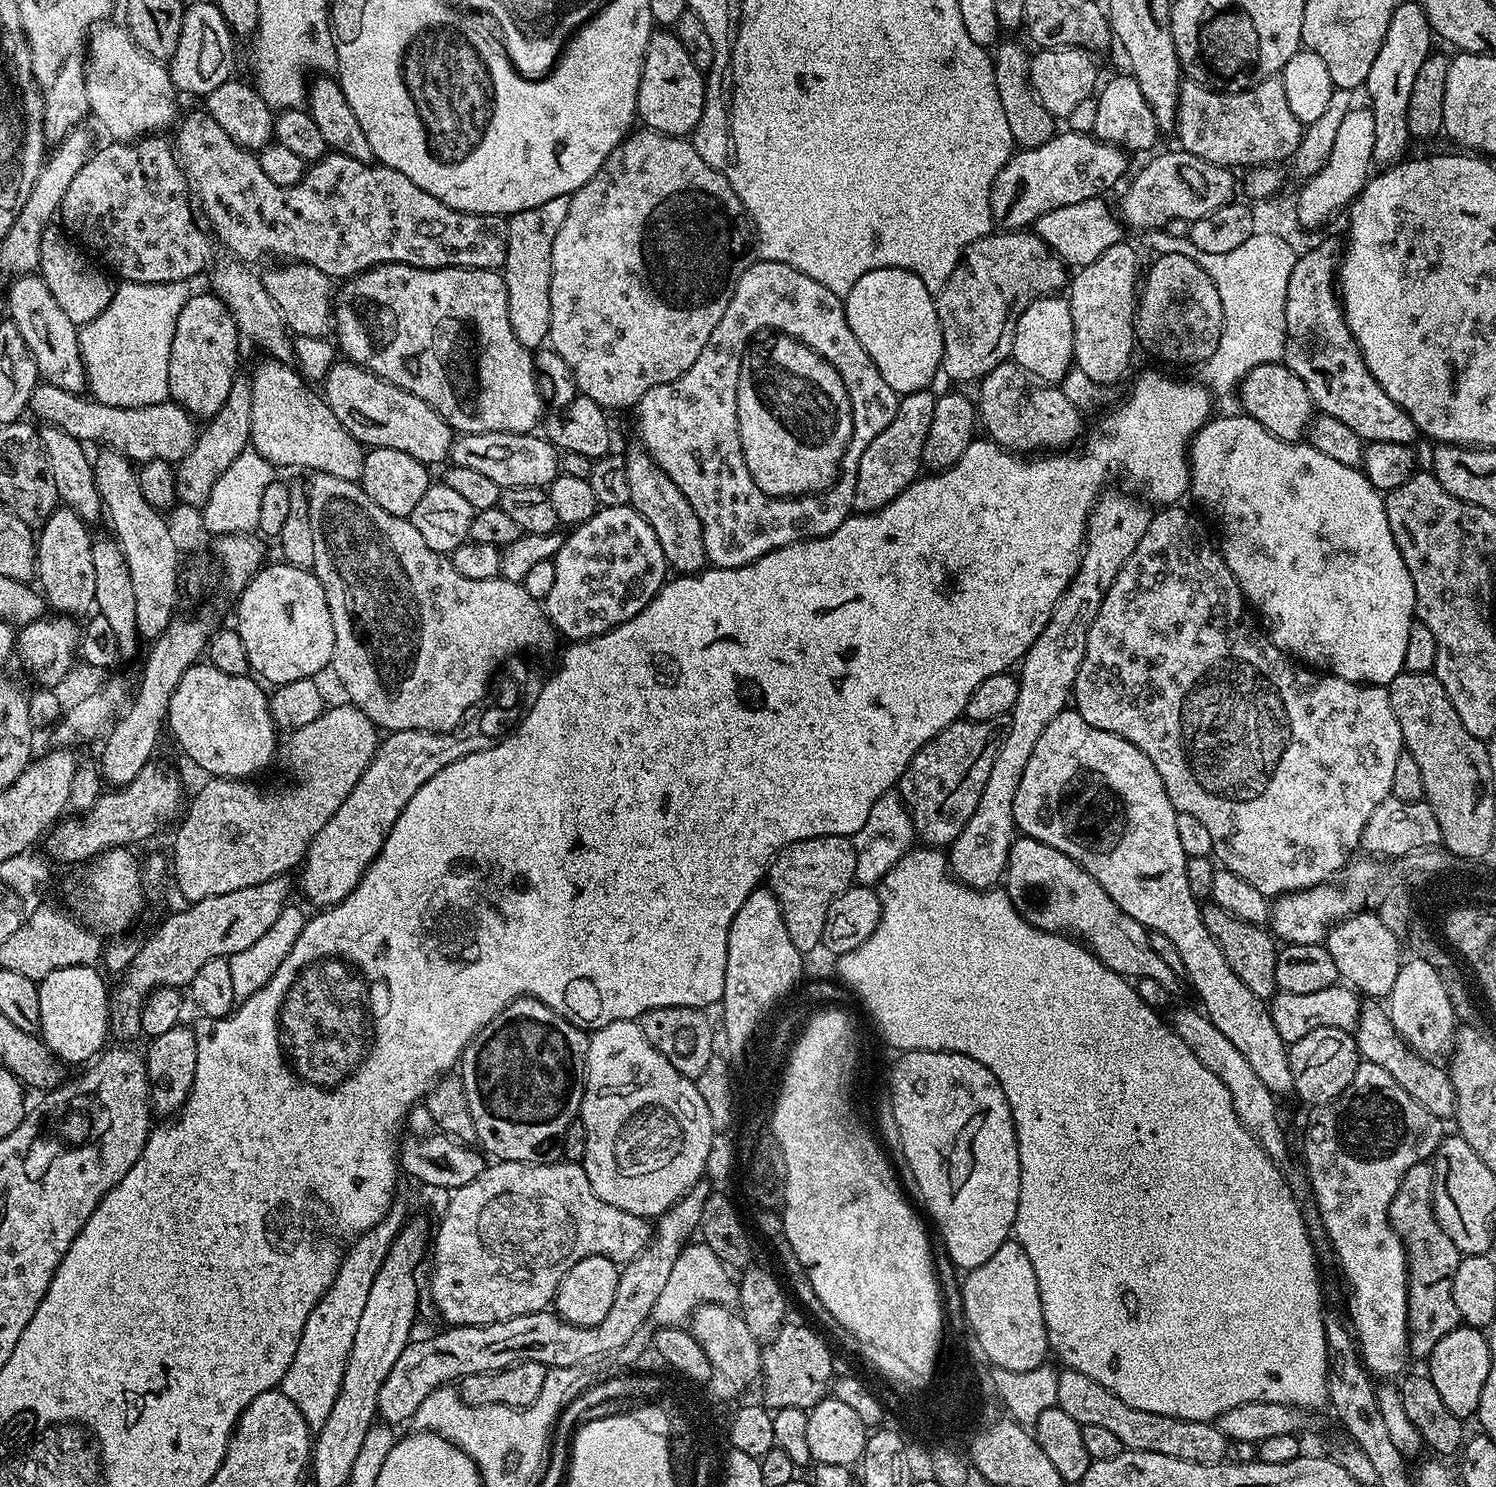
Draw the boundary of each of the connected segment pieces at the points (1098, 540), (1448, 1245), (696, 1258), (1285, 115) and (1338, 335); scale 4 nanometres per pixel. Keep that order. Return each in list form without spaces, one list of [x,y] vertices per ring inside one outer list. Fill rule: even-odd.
[[[1111,490],[1097,499],[1088,513],[1088,529],[1078,570],[1050,614],[1050,622],[1046,622],[1042,634],[1018,665],[1020,685],[1018,698],[1006,720],[1008,736],[1006,732],[1000,741],[994,766],[990,766],[986,786],[982,786],[982,798],[978,798],[978,806],[974,806],[970,822],[966,822],[962,834],[958,834],[946,852],[953,877],[967,888],[987,890],[999,885],[1005,875],[1008,855],[1018,832],[1014,822],[1014,794],[1018,794],[1022,770],[1026,770],[1026,762],[1030,762],[1034,745],[1038,738],[1042,738],[1042,730],[1046,730],[1046,726],[1050,726],[1050,722],[1069,707],[1078,678],[1078,666],[1082,666],[1082,658],[1086,654],[1090,626],[1094,626],[1094,618],[1098,618],[1098,610],[1114,578],[1118,578],[1118,570],[1122,570],[1126,558],[1134,554],[1134,546],[1142,542],[1142,534],[1146,534],[1146,526],[1152,521],[1149,505],[1141,500]]]
[[[1431,1163],[1416,1164],[1402,1178],[1398,1194],[1394,1194],[1390,1202],[1388,1221],[1408,1251],[1408,1354],[1413,1361],[1424,1362],[1432,1355],[1434,1346],[1442,1342],[1444,1335],[1462,1324],[1461,1320],[1454,1320],[1454,1316],[1432,1316],[1432,1310],[1422,1308],[1420,1302],[1420,1288],[1434,1282],[1451,1281],[1462,1255],[1458,1246],[1450,1242],[1450,1234],[1446,1234],[1446,1230],[1442,1230],[1436,1221],[1432,1209]]]
[[[689,1242],[678,1254],[678,1262],[670,1270],[666,1287],[658,1294],[658,1302],[654,1302],[651,1319],[656,1328],[671,1328],[691,1321],[693,1312],[703,1304],[737,1303],[737,1281],[732,1280],[733,1273],[720,1261],[718,1254],[710,1250],[703,1242]]]
[[[1279,78],[1264,80],[1245,92],[1211,92],[1200,84],[1181,83],[1180,105],[1176,115],[1175,133],[1180,134],[1179,147],[1192,156],[1202,158],[1206,162],[1220,164],[1224,168],[1232,168],[1236,164],[1243,166],[1259,166],[1262,164],[1279,165],[1279,160],[1288,160],[1300,148],[1300,139],[1306,132],[1305,125],[1294,118],[1289,103],[1286,102],[1286,90]]]
[[[1324,240],[1317,248],[1301,255],[1294,266],[1294,274],[1290,274],[1290,286],[1286,288],[1286,342],[1284,343],[1283,363],[1289,370],[1298,374],[1302,382],[1306,382],[1306,390],[1310,390],[1313,405],[1323,415],[1338,418],[1338,422],[1346,422],[1354,434],[1358,434],[1365,442],[1392,442],[1415,445],[1418,433],[1414,422],[1408,419],[1406,410],[1394,402],[1378,386],[1378,382],[1370,374],[1366,362],[1362,358],[1356,339],[1350,334],[1347,322],[1344,321],[1344,309],[1338,299],[1338,257],[1341,245],[1332,240]]]

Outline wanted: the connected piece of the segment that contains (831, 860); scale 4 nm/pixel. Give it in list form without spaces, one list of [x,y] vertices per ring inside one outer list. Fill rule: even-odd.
[[[819,836],[787,844],[772,860],[766,877],[766,887],[778,898],[790,942],[801,954],[821,947],[822,926],[826,926],[826,910],[856,880],[856,848],[847,836]]]

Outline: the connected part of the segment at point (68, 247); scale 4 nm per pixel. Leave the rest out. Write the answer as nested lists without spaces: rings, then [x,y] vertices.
[[[49,226],[44,232],[44,241],[40,247],[38,272],[44,277],[50,294],[54,294],[58,306],[62,306],[66,318],[70,318],[70,322],[74,322],[77,326],[83,326],[89,324],[94,318],[98,318],[98,314],[102,314],[102,310],[106,310],[106,306],[110,306],[114,284],[111,284],[87,260],[89,257],[59,227],[57,228]]]

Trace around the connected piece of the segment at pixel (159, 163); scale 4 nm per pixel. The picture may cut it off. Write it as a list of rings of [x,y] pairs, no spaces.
[[[199,111],[190,113],[185,120],[183,117],[175,125],[176,156],[180,159],[180,164],[176,161],[176,156],[172,153],[171,146],[168,145],[167,135],[164,134],[145,136],[135,142],[108,142],[105,148],[97,147],[92,155],[88,157],[88,161],[82,166],[82,170],[78,170],[74,182],[70,182],[70,187],[66,190],[66,198],[62,198],[58,216],[59,219],[64,219],[65,225],[63,224],[63,227],[73,237],[80,236],[81,241],[79,240],[79,243],[89,253],[97,252],[121,276],[119,278],[121,281],[133,284],[169,284],[179,280],[188,282],[191,281],[191,276],[196,276],[204,267],[206,267],[205,269],[209,267],[208,240],[200,233],[199,226],[192,221],[192,208],[188,205],[187,198],[180,193],[180,168],[184,171],[185,178],[190,183],[196,184],[196,196],[200,199],[200,204],[204,207],[204,212],[208,215],[208,220],[212,223],[212,228],[216,231],[217,238],[236,255],[233,257],[240,262],[253,262],[252,260],[260,260],[263,256],[277,256],[277,261],[280,262],[296,261],[314,266],[318,270],[322,270],[322,274],[326,274],[329,278],[357,276],[360,272],[377,268],[380,264],[409,264],[415,268],[503,269],[506,262],[506,250],[508,249],[508,222],[505,217],[483,216],[473,212],[454,210],[450,206],[446,206],[438,198],[434,198],[434,194],[426,194],[426,190],[422,190],[422,186],[414,186],[414,182],[410,182],[410,178],[406,178],[406,174],[398,174],[398,170],[387,168],[385,164],[379,162],[363,164],[361,160],[350,158],[345,152],[329,151],[327,156],[315,161],[305,171],[304,177],[294,186],[274,186],[274,182],[270,182],[270,178],[266,178],[266,174],[262,170],[259,155],[255,151],[238,146],[234,142],[234,138],[230,138],[230,134],[226,134],[226,130],[222,130],[222,126],[218,126],[218,122],[214,122],[214,118],[208,116],[207,111]]]

